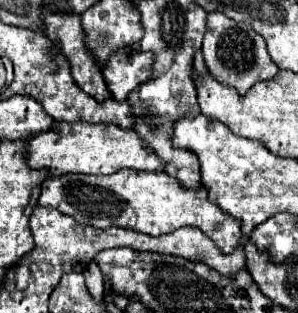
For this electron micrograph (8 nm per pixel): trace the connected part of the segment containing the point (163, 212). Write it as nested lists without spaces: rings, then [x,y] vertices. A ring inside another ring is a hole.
[[[120,170],[110,176],[86,176],[86,174],[64,174],[60,178],[48,178],[42,184],[40,206],[56,208],[62,214],[72,216],[76,222],[92,228],[132,228],[150,236],[164,236],[182,226],[194,226],[210,236],[218,244],[220,252],[232,252],[234,244],[244,242],[238,220],[226,216],[218,204],[210,202],[206,188],[186,190],[178,180],[166,172],[138,172]]]

